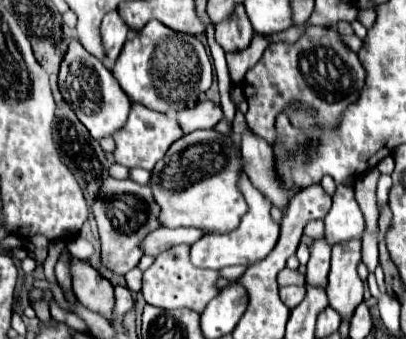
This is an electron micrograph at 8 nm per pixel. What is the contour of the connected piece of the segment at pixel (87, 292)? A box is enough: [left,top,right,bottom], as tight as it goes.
[71,259,115,321]

